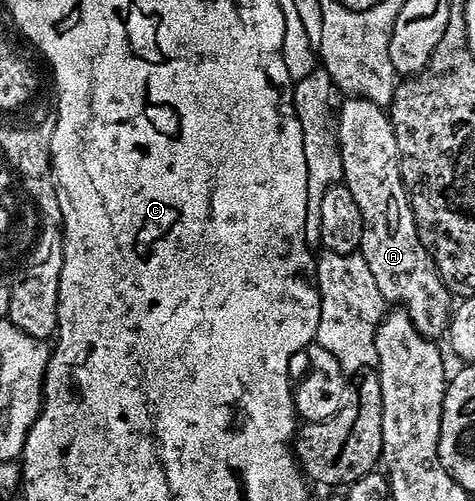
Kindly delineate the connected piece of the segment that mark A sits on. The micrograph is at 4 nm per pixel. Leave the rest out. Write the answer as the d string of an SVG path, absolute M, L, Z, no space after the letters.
M348 97L343 101L345 103L341 105L340 112L337 115L335 112L334 115L334 134L341 155L343 186L354 193L358 213L362 213L362 241L358 254L364 258L366 265L370 265L370 273L374 273L374 282L378 285L378 293L382 293L385 304L399 305L410 317L410 321L414 321L418 333L435 340L436 335L443 336L447 332L448 320L452 318L454 310L454 297L446 289L430 253L418 237L414 213L402 181L398 141L394 137L389 112L365 99Z

